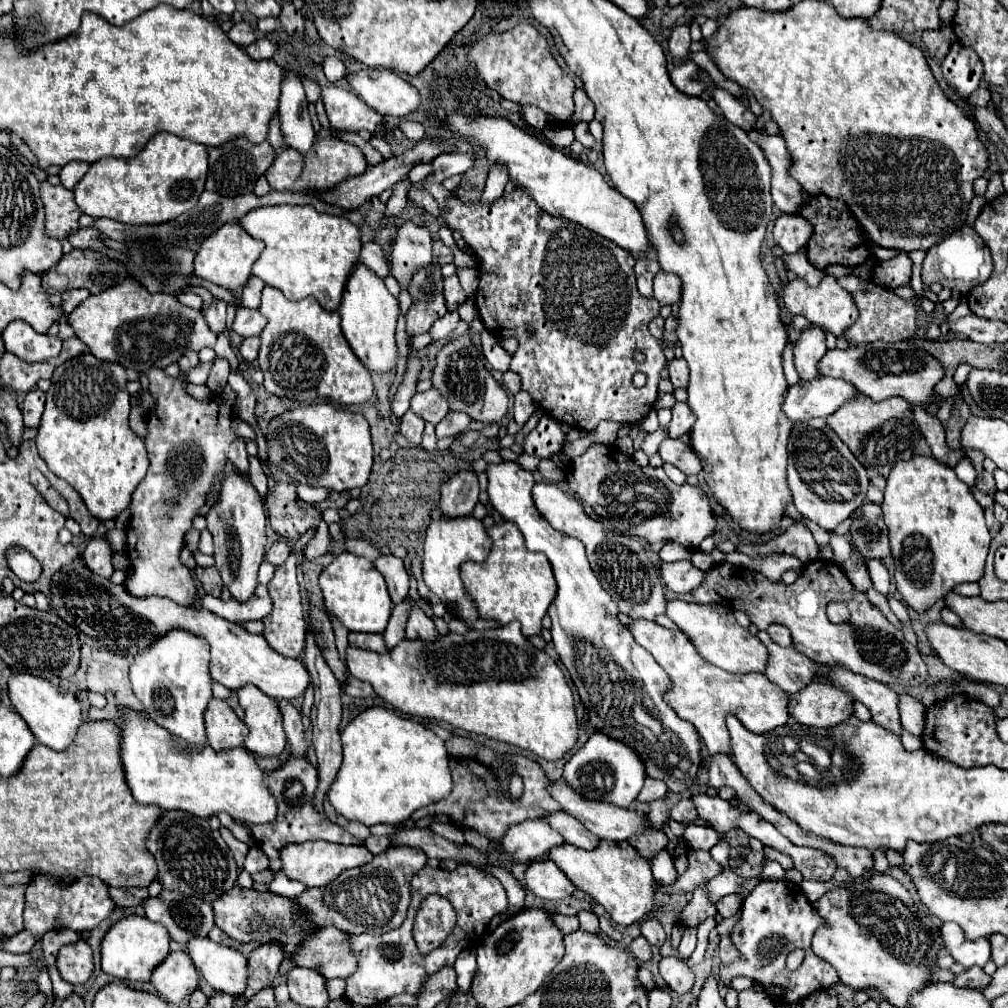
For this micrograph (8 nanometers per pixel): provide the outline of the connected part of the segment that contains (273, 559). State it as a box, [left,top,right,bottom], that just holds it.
[266,541,290,567]

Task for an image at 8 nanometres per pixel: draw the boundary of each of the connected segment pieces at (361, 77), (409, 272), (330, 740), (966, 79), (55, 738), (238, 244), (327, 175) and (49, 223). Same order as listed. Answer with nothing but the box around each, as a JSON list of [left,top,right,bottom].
[[346,69,420,115],[392,221,432,313],[306,629,342,811],[942,43,982,97],[8,673,84,751],[194,223,264,293],[266,137,366,191],[40,185,80,239]]

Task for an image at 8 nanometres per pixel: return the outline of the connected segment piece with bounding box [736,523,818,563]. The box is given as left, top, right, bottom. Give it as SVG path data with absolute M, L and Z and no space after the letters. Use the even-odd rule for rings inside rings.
M794 523L786 533L782 533L780 537L776 537L774 541L770 541L766 545L758 545L758 547L756 545L738 545L736 551L746 553L750 557L766 555L772 551L782 551L782 553L796 555L804 563L818 559L818 547L812 539L810 529L804 523Z

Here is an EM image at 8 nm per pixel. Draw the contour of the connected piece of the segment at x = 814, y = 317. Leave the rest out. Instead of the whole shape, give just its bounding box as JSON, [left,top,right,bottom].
[782,275,858,337]

